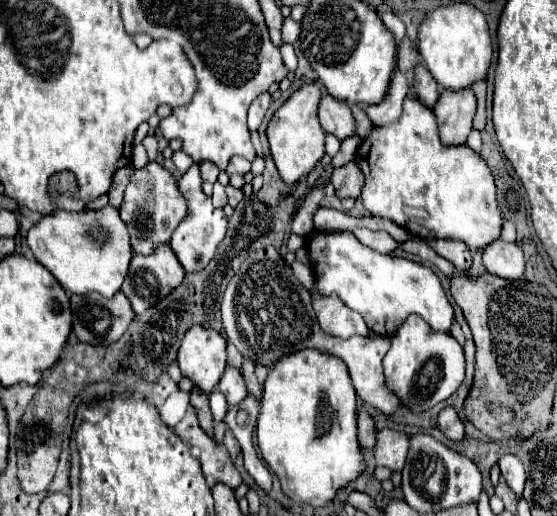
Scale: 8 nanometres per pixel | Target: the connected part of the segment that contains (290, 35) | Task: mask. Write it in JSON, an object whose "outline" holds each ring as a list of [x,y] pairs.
{"outline":[[[292,18],[284,20],[284,28],[282,28],[282,38],[288,44],[294,44],[300,36],[300,22],[294,22]]]}

